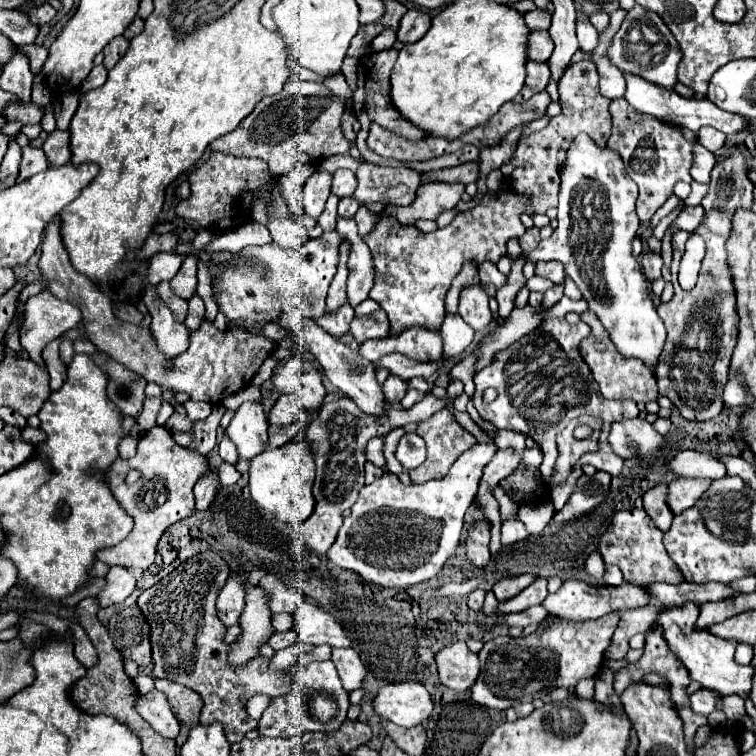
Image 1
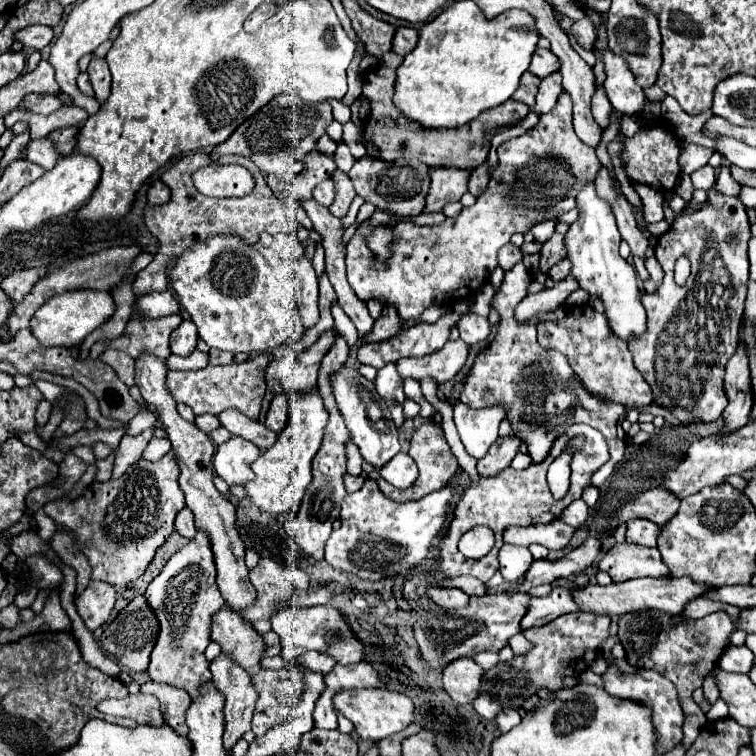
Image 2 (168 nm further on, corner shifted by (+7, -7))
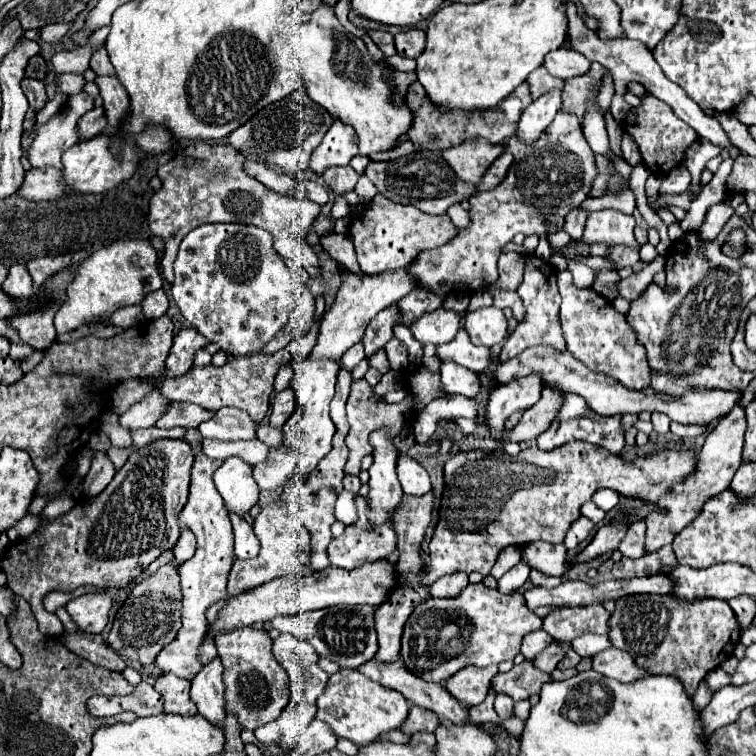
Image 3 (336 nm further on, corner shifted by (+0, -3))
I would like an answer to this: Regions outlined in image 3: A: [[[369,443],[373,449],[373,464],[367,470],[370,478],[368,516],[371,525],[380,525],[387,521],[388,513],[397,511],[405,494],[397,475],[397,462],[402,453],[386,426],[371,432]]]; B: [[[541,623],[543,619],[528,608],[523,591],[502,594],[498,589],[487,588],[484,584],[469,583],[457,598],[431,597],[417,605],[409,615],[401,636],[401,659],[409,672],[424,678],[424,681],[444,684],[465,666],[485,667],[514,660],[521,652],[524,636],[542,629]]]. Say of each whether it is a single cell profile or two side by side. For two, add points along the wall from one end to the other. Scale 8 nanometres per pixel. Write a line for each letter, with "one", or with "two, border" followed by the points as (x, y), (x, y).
A: one
B: one

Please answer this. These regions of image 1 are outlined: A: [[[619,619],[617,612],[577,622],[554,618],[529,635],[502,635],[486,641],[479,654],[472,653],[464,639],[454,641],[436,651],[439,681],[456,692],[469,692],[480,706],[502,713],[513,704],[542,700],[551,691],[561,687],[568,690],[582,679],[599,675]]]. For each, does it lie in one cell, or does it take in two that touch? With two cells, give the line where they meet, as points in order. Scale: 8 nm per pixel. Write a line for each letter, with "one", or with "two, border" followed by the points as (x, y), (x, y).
A: two, border (478, 654), (479, 670), (469, 691)

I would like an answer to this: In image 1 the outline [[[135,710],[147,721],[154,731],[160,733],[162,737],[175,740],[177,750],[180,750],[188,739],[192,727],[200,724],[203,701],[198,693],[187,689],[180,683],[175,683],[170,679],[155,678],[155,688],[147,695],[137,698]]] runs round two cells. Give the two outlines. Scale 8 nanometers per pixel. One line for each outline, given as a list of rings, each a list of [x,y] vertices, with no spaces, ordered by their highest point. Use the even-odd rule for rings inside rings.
[[[155,678],[155,688],[167,698],[172,712],[175,713],[175,717],[181,725],[179,735],[175,738],[177,750],[180,750],[186,743],[191,728],[200,724],[203,710],[202,698],[192,689],[187,689],[184,685],[170,679]]]
[[[156,688],[147,695],[137,698],[135,710],[162,737],[175,740],[179,735],[181,725],[176,719],[175,713],[172,712],[167,698]]]

